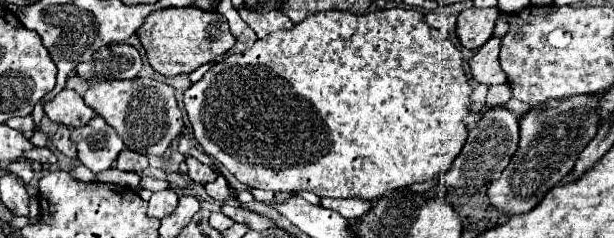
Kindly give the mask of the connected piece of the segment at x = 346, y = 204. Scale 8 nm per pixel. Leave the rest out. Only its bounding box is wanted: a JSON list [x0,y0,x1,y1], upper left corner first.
[320,197,370,219]

